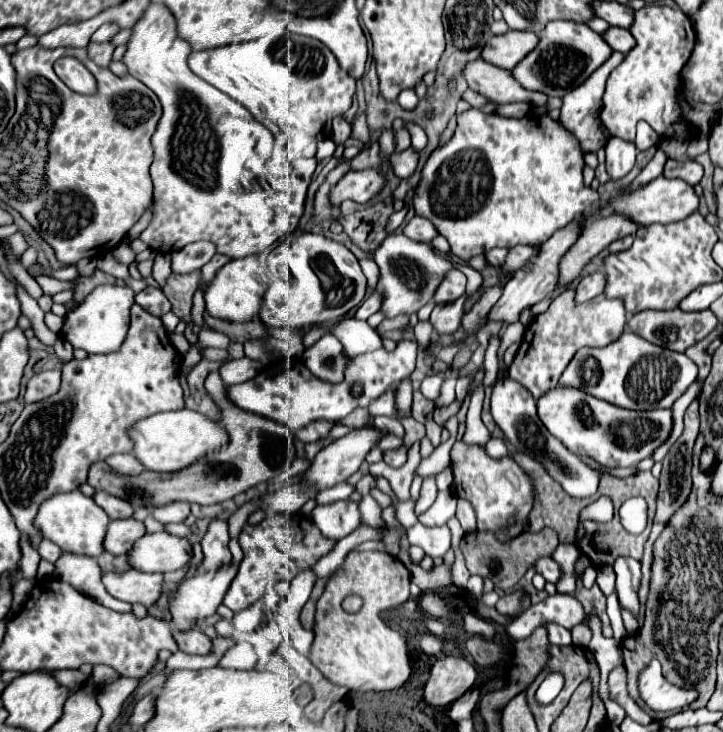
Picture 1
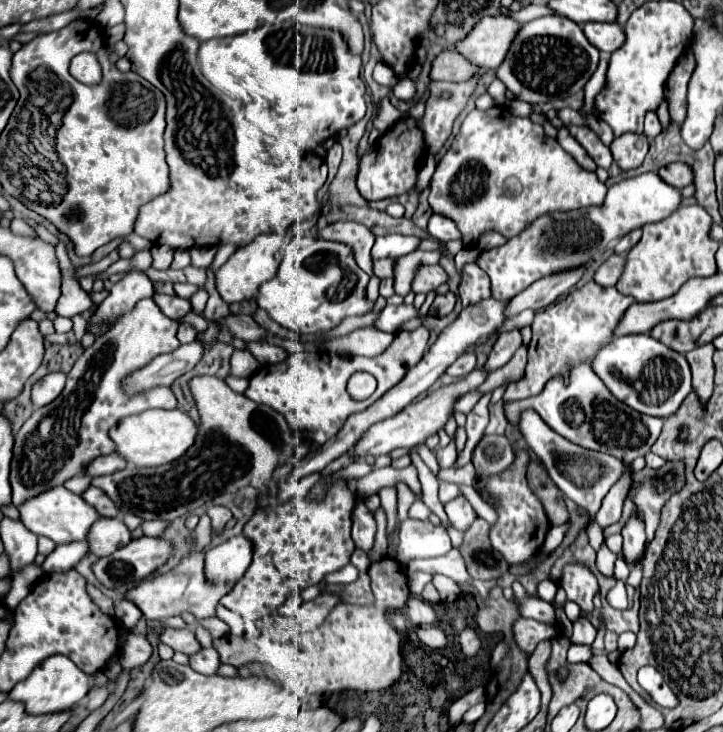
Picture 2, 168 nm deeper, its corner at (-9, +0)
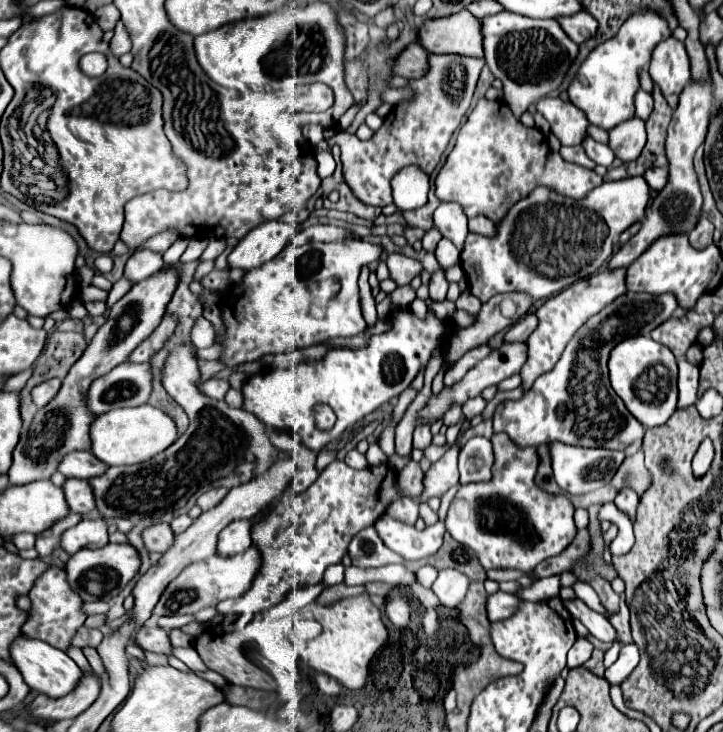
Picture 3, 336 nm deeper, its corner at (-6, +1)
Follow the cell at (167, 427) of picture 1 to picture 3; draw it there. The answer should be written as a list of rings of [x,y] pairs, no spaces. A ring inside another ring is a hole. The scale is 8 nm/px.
[[[152,405],[114,409],[96,417],[92,429],[92,453],[106,465],[136,465],[148,461],[168,449],[178,439],[178,429],[172,417]]]

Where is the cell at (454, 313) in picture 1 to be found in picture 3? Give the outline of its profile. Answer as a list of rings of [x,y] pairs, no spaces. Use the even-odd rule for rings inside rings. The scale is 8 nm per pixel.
[[[438,271],[430,279],[430,299],[432,301],[446,301],[448,281],[444,279],[444,271]]]

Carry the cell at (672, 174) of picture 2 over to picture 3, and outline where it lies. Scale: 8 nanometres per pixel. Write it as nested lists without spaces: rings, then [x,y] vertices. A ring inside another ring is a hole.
[[[652,167],[644,173],[644,179],[648,181],[648,185],[654,189],[654,191],[662,191],[662,187],[666,187],[668,183],[668,169],[662,169],[662,167]]]

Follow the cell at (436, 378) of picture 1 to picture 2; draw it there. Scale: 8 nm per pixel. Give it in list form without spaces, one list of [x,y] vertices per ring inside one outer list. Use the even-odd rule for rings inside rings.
[[[471,392],[471,394],[463,396],[463,398],[455,404],[455,412],[463,412],[463,414],[471,412],[471,410],[473,410],[473,406],[481,400],[481,396],[483,396],[483,392]]]

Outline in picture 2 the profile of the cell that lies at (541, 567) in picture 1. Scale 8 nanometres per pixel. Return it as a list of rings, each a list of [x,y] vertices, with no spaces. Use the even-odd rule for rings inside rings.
[[[569,564],[563,570],[563,576],[559,580],[559,586],[567,592],[567,600],[579,604],[583,614],[593,612],[593,598],[599,590],[597,580],[589,566],[585,564]]]

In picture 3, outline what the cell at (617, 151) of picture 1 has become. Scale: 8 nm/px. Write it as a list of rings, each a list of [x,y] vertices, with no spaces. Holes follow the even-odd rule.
[[[634,117],[630,121],[624,121],[622,125],[616,125],[614,129],[610,129],[610,143],[608,145],[622,163],[634,161],[646,145],[644,121]]]

